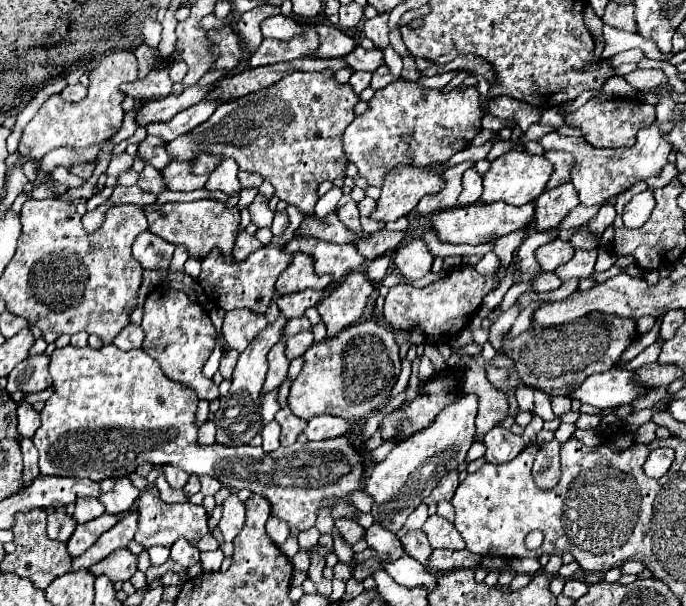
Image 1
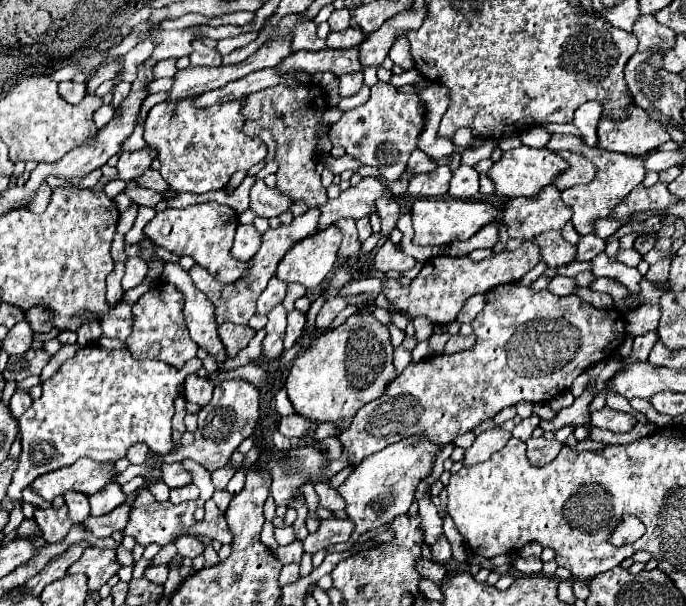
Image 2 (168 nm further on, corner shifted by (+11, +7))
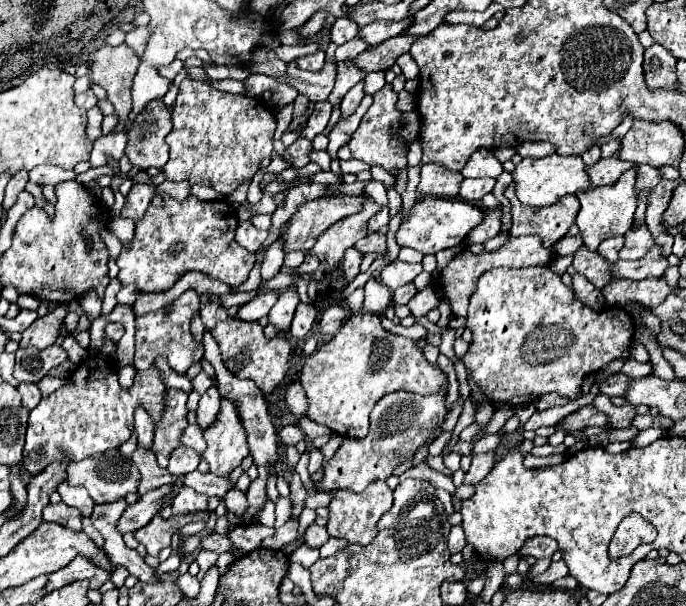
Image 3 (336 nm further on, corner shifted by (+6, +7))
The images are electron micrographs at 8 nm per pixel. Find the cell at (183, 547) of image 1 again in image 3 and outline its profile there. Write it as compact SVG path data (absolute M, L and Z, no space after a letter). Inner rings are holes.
M210 534L210 536L204 536L202 540L200 540L200 548L202 550L210 550L210 552L224 552L224 550L228 550L228 552L234 552L236 556L242 556L244 552L242 550L234 550L232 548L232 544L230 544L230 540L226 538L226 536L220 536L220 534Z

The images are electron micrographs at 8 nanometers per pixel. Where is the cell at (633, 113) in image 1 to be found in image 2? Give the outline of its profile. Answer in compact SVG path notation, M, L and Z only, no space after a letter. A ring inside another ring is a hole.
M633 106L629 118L621 122L611 122L601 118L599 128L599 148L609 152L621 152L629 156L645 156L655 152L661 144L669 142L669 132L659 122L651 120L645 110Z

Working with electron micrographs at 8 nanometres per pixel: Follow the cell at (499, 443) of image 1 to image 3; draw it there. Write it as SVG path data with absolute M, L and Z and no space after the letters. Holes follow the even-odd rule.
M496 452L472 454L472 464L470 464L470 470L466 472L464 484L476 484L476 482L480 482L492 470L494 460L496 460Z

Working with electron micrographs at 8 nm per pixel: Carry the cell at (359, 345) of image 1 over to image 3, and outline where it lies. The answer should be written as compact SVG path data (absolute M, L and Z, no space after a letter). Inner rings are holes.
M368 312L350 316L330 342L308 356L300 380L308 398L308 418L348 438L364 438L368 434L368 412L384 394L396 390L432 394L448 384L446 374L426 362L414 340L388 332L382 326L382 318Z

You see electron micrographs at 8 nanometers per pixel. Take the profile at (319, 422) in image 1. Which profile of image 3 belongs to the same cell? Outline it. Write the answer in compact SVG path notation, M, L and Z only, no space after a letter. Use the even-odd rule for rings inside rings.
M284 426L278 436L282 444L298 444L300 440L304 440L304 432L298 426Z

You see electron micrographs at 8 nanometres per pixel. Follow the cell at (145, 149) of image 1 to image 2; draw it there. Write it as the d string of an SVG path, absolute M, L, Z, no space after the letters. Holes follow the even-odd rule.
M183 98L183 102L163 102L149 110L145 120L145 142L159 150L161 174L171 190L191 194L221 190L237 170L249 170L267 156L267 146L259 138L243 134L243 104L243 98L239 98L215 102L201 110L193 106L193 98Z

